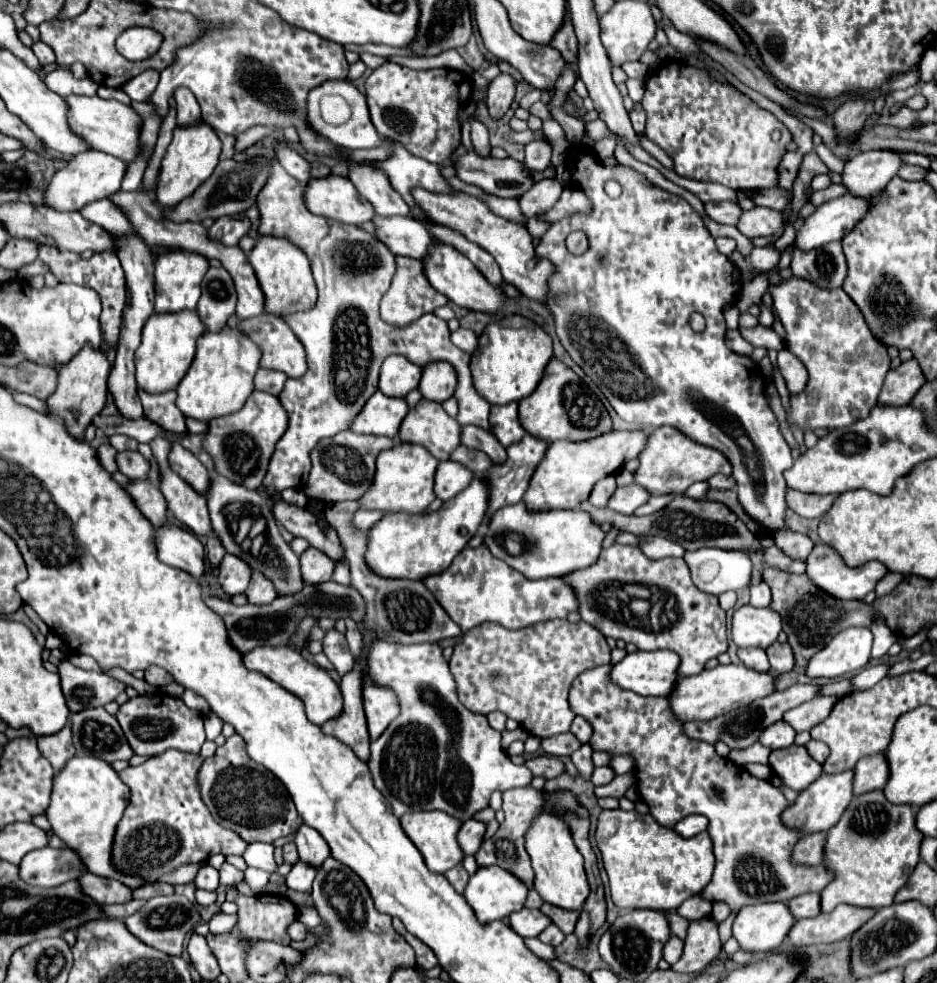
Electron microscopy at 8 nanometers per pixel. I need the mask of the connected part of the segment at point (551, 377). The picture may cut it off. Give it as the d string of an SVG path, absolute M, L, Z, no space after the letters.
M550 359L542 381L536 391L518 403L520 425L536 439L546 439L546 443L568 439L568 441L586 441L600 437L612 431L612 417L598 399L594 391L562 361Z

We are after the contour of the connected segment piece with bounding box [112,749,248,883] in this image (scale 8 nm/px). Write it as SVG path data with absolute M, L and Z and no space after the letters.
M176 749L150 757L138 767L126 767L120 773L130 787L130 803L116 827L112 845L112 863L124 875L136 875L146 883L156 883L162 875L182 865L204 863L210 855L244 855L248 843L234 831L218 827L200 799L196 771L202 765L200 755Z

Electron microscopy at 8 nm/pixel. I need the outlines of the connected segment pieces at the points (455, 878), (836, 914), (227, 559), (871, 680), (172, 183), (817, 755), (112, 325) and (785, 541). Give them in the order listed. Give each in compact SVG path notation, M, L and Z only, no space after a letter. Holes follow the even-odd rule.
M458 865L458 867L454 867L454 869L450 869L448 873L444 873L444 877L450 881L450 885L462 895L464 893L464 885L466 885L466 881L470 879L470 875L466 873L466 869L462 867L462 865Z
M838 905L830 913L820 913L810 919L798 919L788 933L788 941L800 947L848 939L858 927L862 927L862 923L866 923L866 919L870 919L870 915L874 915L874 911Z
M230 553L224 555L224 559L220 563L218 579L226 593L236 595L236 593L246 591L246 587L250 585L250 575L252 575L252 569L246 561L242 561L240 557L230 555Z
M882 663L882 665L874 665L874 667L866 667L860 673L856 673L856 689L866 689L866 687L874 687L880 679L884 679L888 675L892 665ZM866 685L866 687L862 687Z
M200 117L196 123L188 123L188 125L178 125L174 129L174 139L168 145L168 151L162 159L162 167L160 167L160 175L158 175L158 187L156 187L156 199L162 207L172 207L178 201L182 201L184 197L192 195L196 191L196 187L200 183L204 183L214 167L218 165L218 157L220 157L220 139L216 135L216 131Z
M810 739L810 741L806 743L806 749L808 749L808 753L810 753L818 763L824 763L824 761L826 761L826 755L828 755L828 747L826 747L826 743Z
M44 245L38 257L46 265L50 265L50 271L58 277L58 281L92 287L100 295L100 299L102 299L102 315L100 315L102 335L106 337L106 341L110 345L116 345L118 333L120 333L120 323L122 323L120 321L122 319L122 309L126 305L126 277L124 277L124 271L122 271L122 265L120 265L118 257L116 255L92 255L88 261L84 261L84 259L80 259L78 253L62 251L54 245L52 247Z
M782 529L774 535L774 541L778 547L782 547L782 551L786 551L786 555L790 555L792 559L806 559L814 547L812 539L802 535L802 533L796 533L796 531L790 531L790 529Z

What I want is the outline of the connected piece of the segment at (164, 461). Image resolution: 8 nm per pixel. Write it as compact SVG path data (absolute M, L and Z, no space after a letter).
M156 437L148 443L152 447L154 461L160 469L160 491L168 501L168 509L174 513L174 517L184 523L188 529L192 529L196 535L208 535L212 531L210 515L206 497L196 493L190 483L186 483L178 473L170 469L168 455L170 455L170 441L166 437Z

